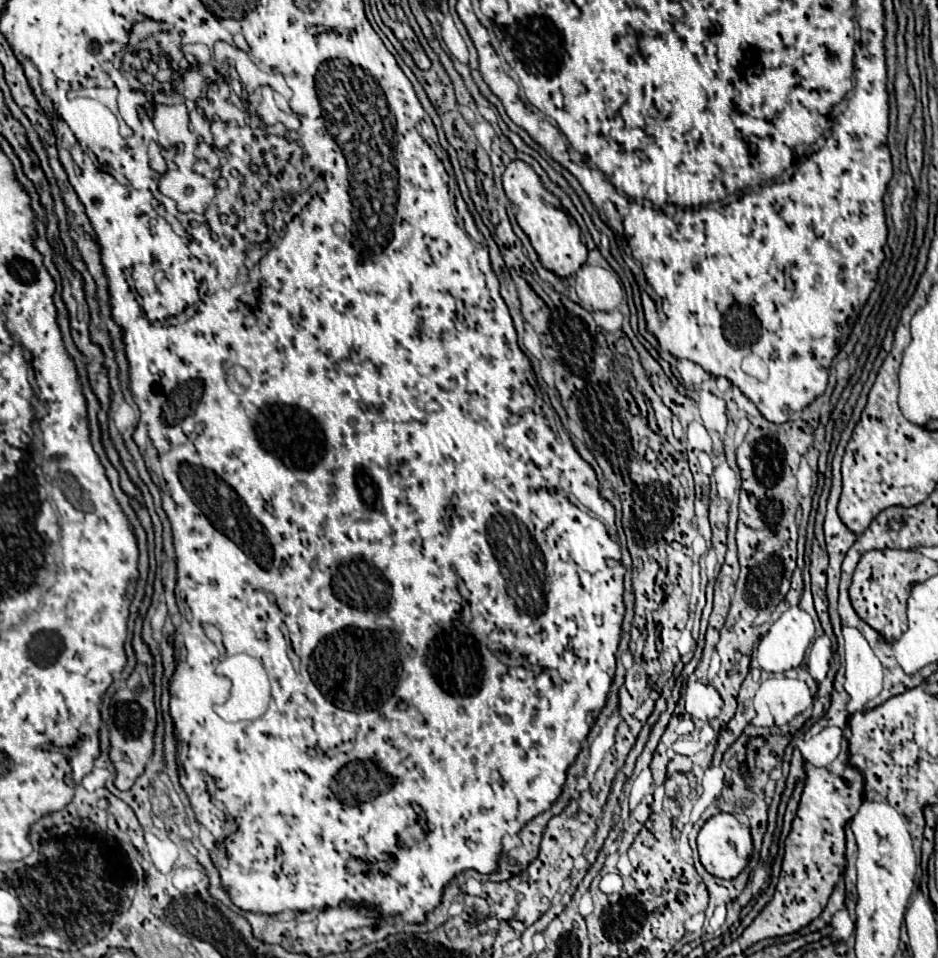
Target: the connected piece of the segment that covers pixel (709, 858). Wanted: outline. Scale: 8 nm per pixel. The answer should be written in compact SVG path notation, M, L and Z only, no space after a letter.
M719 812L719 814L711 816L703 824L703 828L699 830L699 834L697 834L697 848L699 848L701 864L705 866L705 870L709 874L713 874L717 878L731 880L749 864L749 858L751 858L751 852L753 852L749 826L741 824L733 814Z

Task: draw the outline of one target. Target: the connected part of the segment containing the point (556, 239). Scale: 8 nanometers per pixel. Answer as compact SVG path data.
M511 162L503 172L503 188L511 204L517 208L517 224L529 236L533 250L539 256L543 268L553 272L555 276L567 278L573 276L581 264L587 260L587 248L581 242L581 232L575 222L571 222L569 214L563 210L559 198L555 198L541 184L539 176L525 162Z

